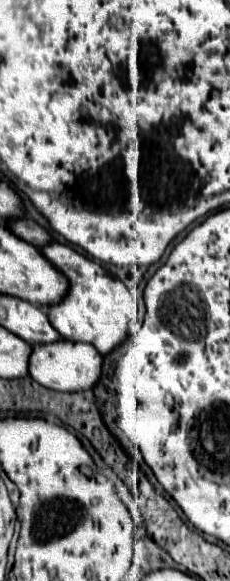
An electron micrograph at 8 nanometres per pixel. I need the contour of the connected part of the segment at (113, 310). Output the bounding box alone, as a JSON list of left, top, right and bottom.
[39,241,137,355]

